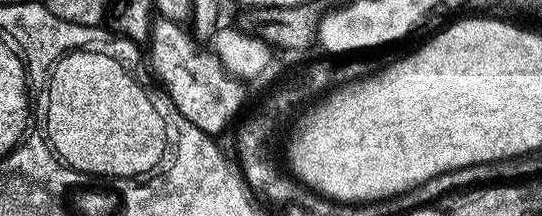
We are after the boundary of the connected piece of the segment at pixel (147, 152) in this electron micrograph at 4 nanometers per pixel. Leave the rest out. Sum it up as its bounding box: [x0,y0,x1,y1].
[47,53,165,180]

